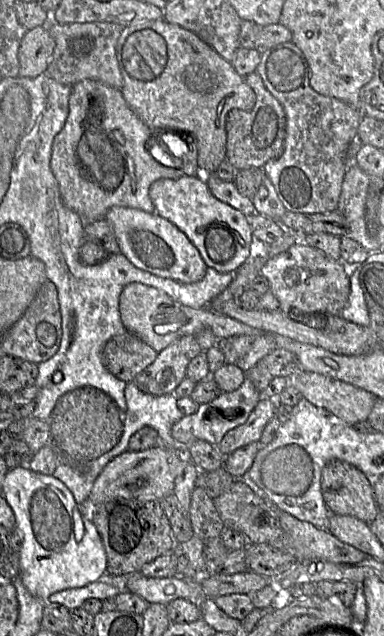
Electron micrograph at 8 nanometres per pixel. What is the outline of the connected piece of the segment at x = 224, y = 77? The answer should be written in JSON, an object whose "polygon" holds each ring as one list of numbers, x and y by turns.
{"polygon":[[164,18,145,21,140,24,123,27,116,45,118,64,123,77,121,93,128,106,139,116,139,118,151,129,151,135,160,132,186,132,194,135,194,145,197,145,197,159,200,171,203,174,215,173,220,164,226,160,226,116,231,109,250,111,256,103,254,90,246,83,245,78,239,75,231,62,225,60,210,45,201,40,193,32,178,25,167,22]]}

